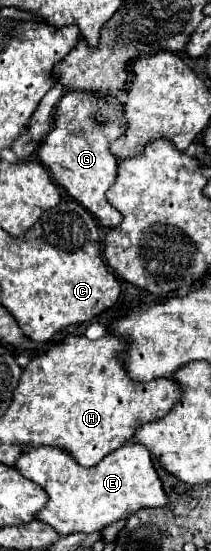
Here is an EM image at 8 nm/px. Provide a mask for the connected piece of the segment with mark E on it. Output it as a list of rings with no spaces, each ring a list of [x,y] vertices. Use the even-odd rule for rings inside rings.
[[[127,443],[93,467],[81,467],[69,451],[59,447],[29,447],[17,459],[17,469],[47,491],[49,503],[39,511],[37,519],[55,527],[59,535],[95,533],[141,509],[169,505],[149,451],[141,443]]]

